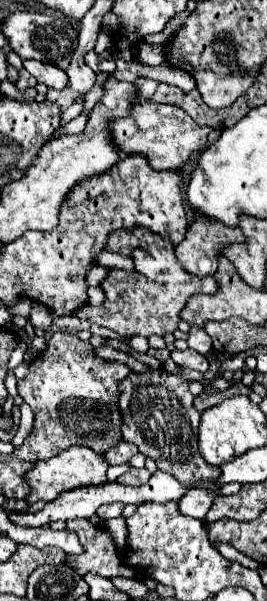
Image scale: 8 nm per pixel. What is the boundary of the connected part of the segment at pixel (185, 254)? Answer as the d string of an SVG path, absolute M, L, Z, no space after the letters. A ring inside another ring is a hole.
M198 218L188 226L186 238L176 246L176 258L186 272L204 278L216 274L220 250L228 244L244 242L244 238L240 228L226 228L224 224Z

